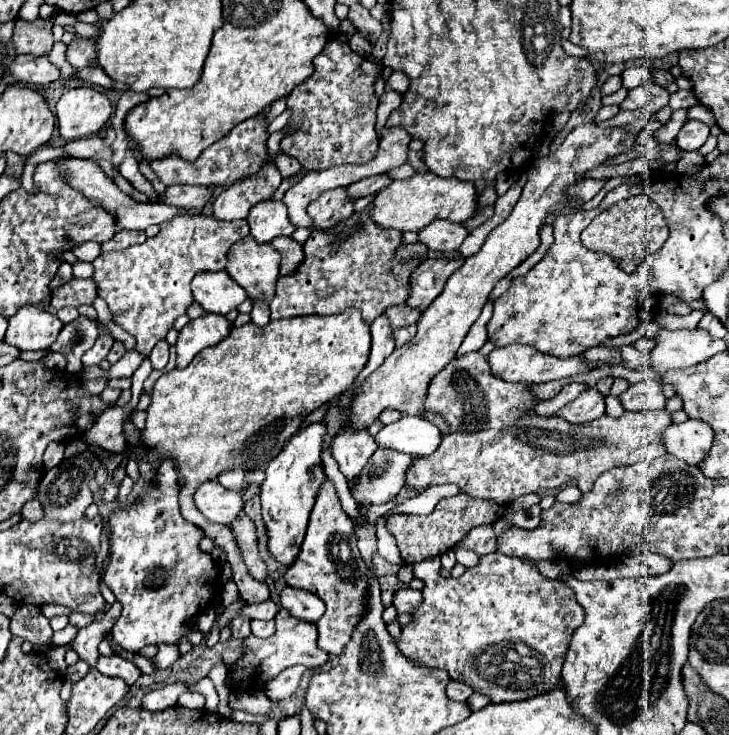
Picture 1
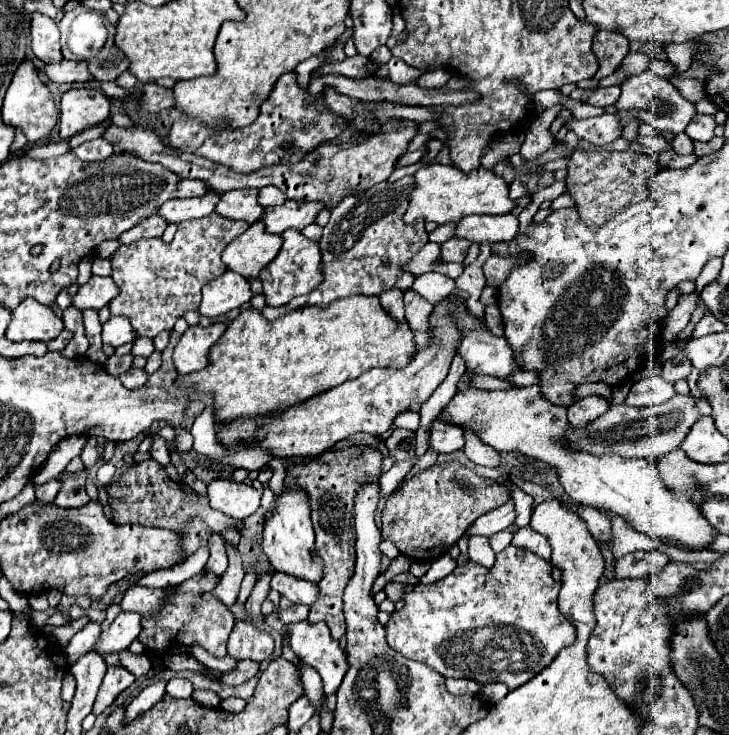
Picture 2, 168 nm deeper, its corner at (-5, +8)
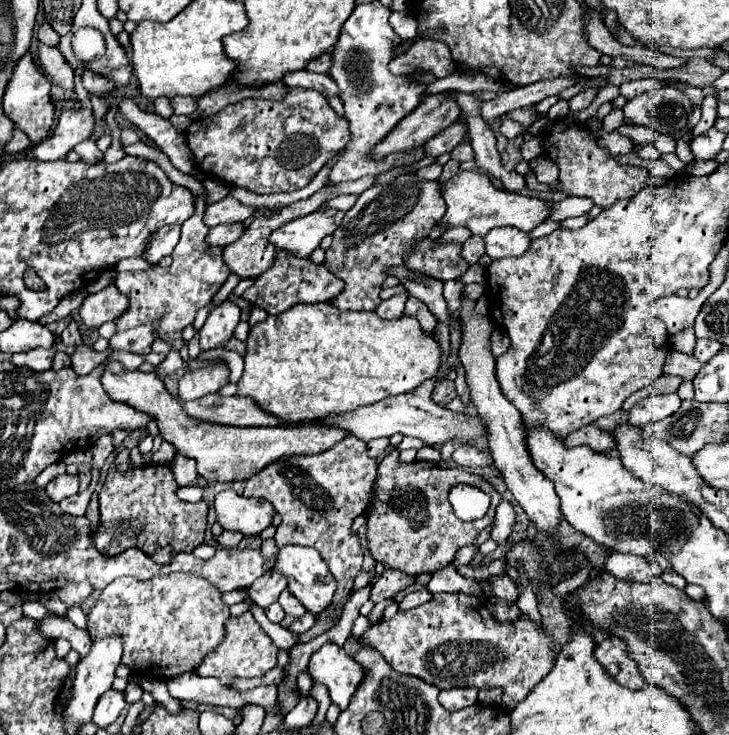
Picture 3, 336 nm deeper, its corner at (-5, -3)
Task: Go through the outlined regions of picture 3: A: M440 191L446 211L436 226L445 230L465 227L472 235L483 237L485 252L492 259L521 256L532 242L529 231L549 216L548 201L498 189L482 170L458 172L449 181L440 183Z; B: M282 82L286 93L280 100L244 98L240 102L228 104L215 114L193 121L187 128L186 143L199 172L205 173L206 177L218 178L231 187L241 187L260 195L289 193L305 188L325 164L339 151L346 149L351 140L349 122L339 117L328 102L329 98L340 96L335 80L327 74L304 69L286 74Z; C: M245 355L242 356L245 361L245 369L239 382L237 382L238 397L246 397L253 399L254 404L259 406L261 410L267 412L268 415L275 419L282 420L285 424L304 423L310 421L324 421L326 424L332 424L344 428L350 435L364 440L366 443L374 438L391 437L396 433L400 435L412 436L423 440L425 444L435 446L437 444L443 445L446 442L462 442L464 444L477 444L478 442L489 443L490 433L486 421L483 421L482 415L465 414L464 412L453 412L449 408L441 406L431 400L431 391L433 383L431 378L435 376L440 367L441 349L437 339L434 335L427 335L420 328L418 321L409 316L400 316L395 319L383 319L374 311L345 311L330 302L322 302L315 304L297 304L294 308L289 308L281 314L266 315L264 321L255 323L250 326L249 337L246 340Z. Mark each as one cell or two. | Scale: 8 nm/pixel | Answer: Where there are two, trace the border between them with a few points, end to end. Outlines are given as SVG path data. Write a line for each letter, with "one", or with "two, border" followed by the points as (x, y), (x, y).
A: two, border (528, 233), (512, 226), (498, 226), (493, 227), (481, 236)
B: two, border (286, 87), (312, 88), (328, 98)
C: two, border (429, 379), (425, 379), (411, 391), (391, 394), (350, 411), (327, 415), (322, 419)

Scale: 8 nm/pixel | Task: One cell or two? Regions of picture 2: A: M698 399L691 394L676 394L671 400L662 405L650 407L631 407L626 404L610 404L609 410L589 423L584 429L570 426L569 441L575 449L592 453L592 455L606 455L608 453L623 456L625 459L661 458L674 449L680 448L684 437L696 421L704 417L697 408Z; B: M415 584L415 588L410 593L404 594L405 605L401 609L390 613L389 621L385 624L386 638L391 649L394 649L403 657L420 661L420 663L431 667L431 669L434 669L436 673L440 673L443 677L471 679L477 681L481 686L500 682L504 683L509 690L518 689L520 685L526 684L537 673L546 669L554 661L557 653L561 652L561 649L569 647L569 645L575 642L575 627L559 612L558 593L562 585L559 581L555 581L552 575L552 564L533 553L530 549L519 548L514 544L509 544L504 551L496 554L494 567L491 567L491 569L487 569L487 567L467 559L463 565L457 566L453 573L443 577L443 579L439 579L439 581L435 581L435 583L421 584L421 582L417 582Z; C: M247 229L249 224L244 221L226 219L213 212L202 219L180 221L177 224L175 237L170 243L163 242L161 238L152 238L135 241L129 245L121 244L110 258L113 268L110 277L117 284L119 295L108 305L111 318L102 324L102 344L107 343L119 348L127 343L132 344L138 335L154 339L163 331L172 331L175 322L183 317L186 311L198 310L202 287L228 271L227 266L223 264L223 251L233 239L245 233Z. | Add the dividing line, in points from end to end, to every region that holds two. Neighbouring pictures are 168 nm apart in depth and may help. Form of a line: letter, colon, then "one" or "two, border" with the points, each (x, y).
A: one
B: one
C: two, border (111, 316), (124, 316), (130, 322), (137, 335)

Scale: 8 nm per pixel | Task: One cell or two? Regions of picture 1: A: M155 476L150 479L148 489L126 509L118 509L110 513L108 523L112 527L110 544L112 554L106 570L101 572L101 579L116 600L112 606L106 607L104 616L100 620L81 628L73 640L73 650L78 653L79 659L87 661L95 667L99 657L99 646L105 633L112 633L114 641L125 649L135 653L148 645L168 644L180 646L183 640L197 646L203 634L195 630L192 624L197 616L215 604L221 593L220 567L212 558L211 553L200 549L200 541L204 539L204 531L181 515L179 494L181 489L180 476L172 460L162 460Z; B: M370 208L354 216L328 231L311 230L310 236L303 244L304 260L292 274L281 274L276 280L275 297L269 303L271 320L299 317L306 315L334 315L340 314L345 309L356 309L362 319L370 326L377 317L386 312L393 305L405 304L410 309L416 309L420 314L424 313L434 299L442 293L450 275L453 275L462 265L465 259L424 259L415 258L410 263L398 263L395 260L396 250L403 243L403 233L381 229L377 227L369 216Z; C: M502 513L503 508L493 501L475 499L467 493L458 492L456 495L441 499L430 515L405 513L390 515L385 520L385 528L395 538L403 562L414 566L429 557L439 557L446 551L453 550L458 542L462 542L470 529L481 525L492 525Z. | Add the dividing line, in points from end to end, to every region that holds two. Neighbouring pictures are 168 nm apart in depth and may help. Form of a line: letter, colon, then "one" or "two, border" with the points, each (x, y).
A: two, border (117, 600), (122, 608), (111, 627), (111, 631)
B: two, border (421, 262), (409, 274), (408, 296), (404, 301), (405, 303)
C: one

